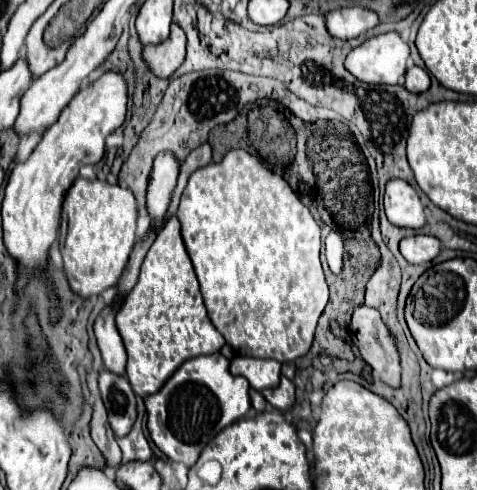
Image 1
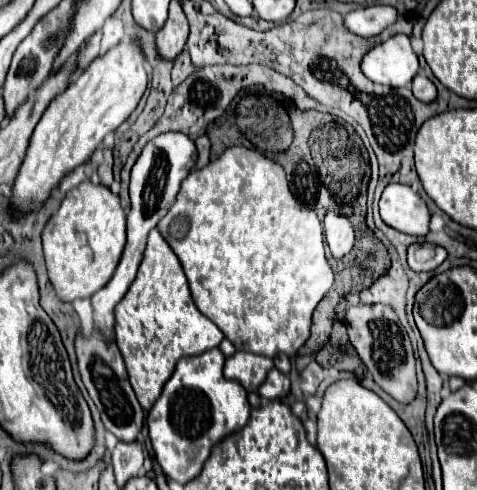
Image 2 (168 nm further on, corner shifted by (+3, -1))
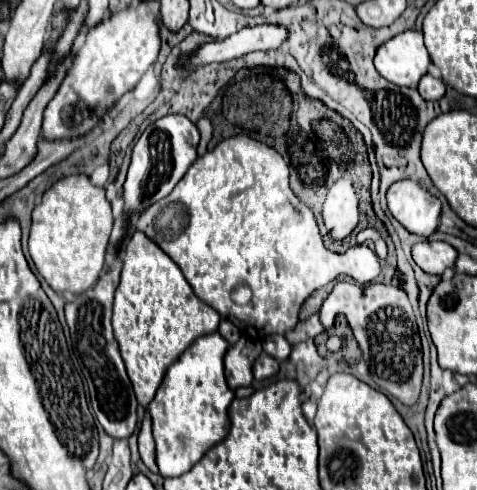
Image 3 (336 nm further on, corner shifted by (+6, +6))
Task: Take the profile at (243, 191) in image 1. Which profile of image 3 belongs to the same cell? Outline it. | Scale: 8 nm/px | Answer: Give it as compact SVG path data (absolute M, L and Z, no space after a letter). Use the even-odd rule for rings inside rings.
M244 134L232 136L198 158L176 184L172 194L146 208L146 212L142 212L136 222L136 230L144 232L174 262L178 262L178 268L192 286L194 294L216 312L220 312L222 318L234 322L244 336L254 340L292 330L298 324L302 302L314 290L326 286L338 276L350 276L358 284L370 284L380 274L378 256L374 250L362 244L352 246L343 254L326 250L312 210L304 206L290 190L288 176L290 170L284 158L272 146ZM240 284L252 288L252 300L246 306L238 306L230 298L234 286Z

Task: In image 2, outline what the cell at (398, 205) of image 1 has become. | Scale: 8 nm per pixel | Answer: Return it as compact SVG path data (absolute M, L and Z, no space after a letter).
M387 185L381 195L379 209L381 219L401 233L417 237L425 237L429 233L431 213L425 201L409 185Z

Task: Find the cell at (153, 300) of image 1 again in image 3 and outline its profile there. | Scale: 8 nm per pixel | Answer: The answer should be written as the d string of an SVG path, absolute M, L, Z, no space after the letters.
M134 232L132 238L126 242L124 250L122 250L122 260L124 260L124 268L122 268L122 276L120 276L120 284L116 288L116 298L114 298L114 316L112 316L112 326L114 326L114 336L120 344L120 354L122 360L126 364L134 394L138 404L142 404L144 408L152 402L168 366L178 360L178 356L198 338L210 332L218 330L218 322L220 322L220 314L204 304L190 288L190 284L186 282L184 274L180 272L180 268L172 262L170 256L166 256L166 252L162 252L154 242L150 242L148 236L144 236L142 232Z

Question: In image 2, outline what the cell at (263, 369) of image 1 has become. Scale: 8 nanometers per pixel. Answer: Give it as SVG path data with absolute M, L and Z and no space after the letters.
M237 351L225 361L225 377L239 381L247 391L257 391L267 379L269 369L273 369L273 359L247 351Z

